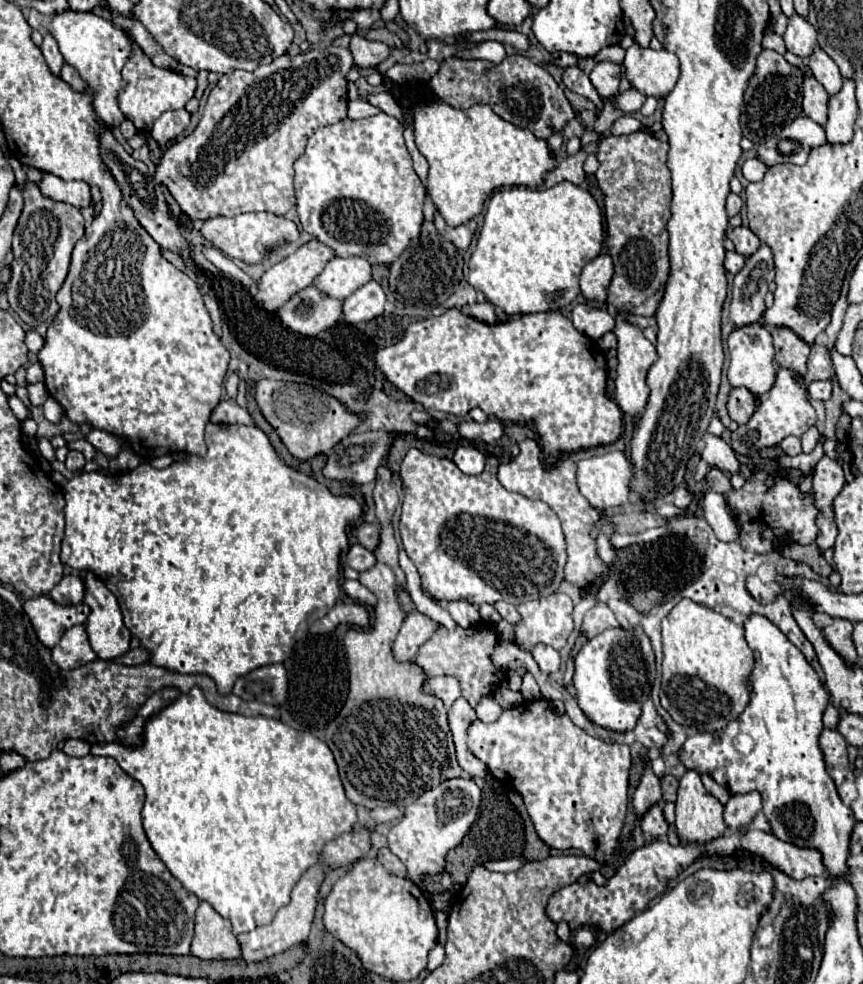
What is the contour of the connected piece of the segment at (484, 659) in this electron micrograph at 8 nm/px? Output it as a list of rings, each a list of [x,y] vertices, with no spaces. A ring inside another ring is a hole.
[[[443,625],[437,627],[437,631],[431,635],[429,641],[425,641],[415,657],[415,665],[419,665],[427,677],[437,677],[437,675],[451,675],[457,677],[459,687],[461,687],[461,697],[467,699],[471,707],[477,707],[477,703],[495,693],[497,687],[505,681],[505,671],[497,669],[491,661],[495,645],[499,641],[497,627],[495,625],[477,625],[463,629],[455,625],[455,629],[445,629]]]

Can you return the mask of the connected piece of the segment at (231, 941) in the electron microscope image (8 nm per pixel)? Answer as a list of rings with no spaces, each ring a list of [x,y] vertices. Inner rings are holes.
[[[207,901],[199,903],[195,919],[195,939],[191,953],[199,959],[237,959],[241,943],[233,933],[231,921],[221,917]]]

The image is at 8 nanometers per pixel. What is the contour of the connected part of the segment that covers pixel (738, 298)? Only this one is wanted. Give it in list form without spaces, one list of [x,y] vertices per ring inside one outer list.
[[[763,247],[747,259],[743,271],[735,275],[733,299],[729,319],[733,327],[745,327],[759,321],[759,315],[765,311],[765,293],[769,281],[775,277],[773,255],[769,247]]]

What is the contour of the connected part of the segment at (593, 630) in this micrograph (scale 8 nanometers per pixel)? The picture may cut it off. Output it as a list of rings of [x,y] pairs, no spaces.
[[[597,601],[597,605],[593,609],[589,609],[583,619],[583,631],[589,637],[595,637],[599,631],[611,629],[611,627],[619,627],[613,611],[609,609],[609,605],[605,601]]]

